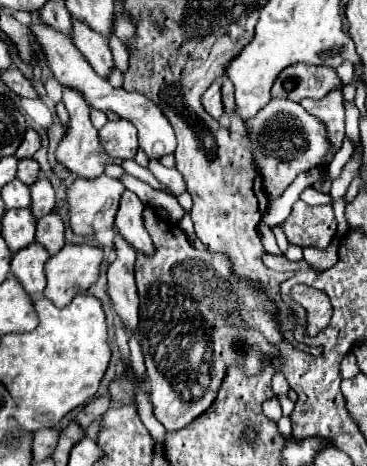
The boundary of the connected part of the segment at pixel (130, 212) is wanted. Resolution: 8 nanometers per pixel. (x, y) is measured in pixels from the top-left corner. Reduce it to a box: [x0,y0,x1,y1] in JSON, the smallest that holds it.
[115,190,153,254]

